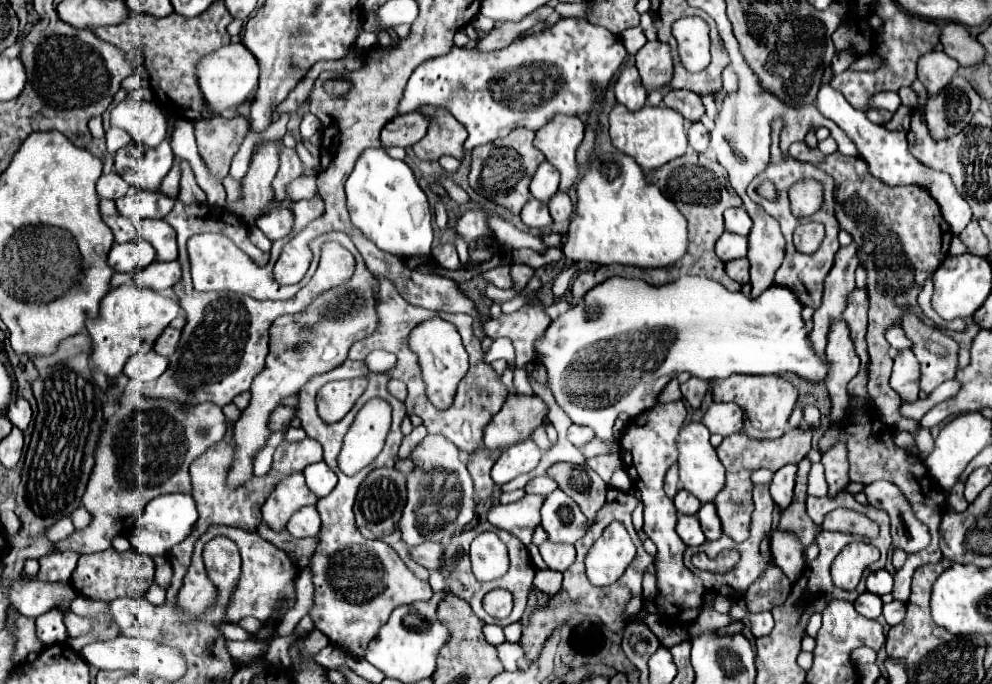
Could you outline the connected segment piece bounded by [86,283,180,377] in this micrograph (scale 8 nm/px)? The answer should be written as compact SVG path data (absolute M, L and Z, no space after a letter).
M126 283L116 289L110 289L100 301L100 317L86 321L86 329L92 339L90 359L94 363L94 369L102 371L108 377L118 377L128 357L140 351L150 351L158 335L178 313L180 307L176 301L162 297L160 293L142 289L136 283Z

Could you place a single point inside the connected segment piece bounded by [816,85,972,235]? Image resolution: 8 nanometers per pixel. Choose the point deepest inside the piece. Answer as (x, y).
(886, 153)

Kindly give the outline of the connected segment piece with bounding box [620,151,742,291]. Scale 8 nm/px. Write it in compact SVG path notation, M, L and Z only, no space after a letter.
M688 151L686 155L654 169L648 179L654 185L658 185L662 195L666 199L674 201L676 207L680 209L680 213L686 217L686 221L688 221L688 251L682 259L678 259L676 263L666 265L666 267L626 267L624 265L624 271L620 277L644 279L646 283L652 283L652 285L664 285L664 283L678 279L680 275L702 275L702 277L720 281L730 291L740 291L740 285L726 275L724 263L714 253L714 243L724 233L722 213L728 207L742 205L742 199L736 195L736 191L728 183L726 169L722 169L722 165L714 159L708 159L696 151Z

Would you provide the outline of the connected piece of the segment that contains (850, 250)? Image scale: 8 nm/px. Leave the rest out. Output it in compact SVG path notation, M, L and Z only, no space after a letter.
M848 245L848 247L840 247L834 259L834 267L830 269L826 283L824 283L824 297L822 297L822 305L814 311L814 327L810 331L810 341L812 341L812 349L816 355L824 355L826 349L826 337L830 331L830 323L838 317L842 317L844 309L846 309L846 301L848 295L852 293L854 285L854 271L860 265L858 255L856 255L856 245Z

